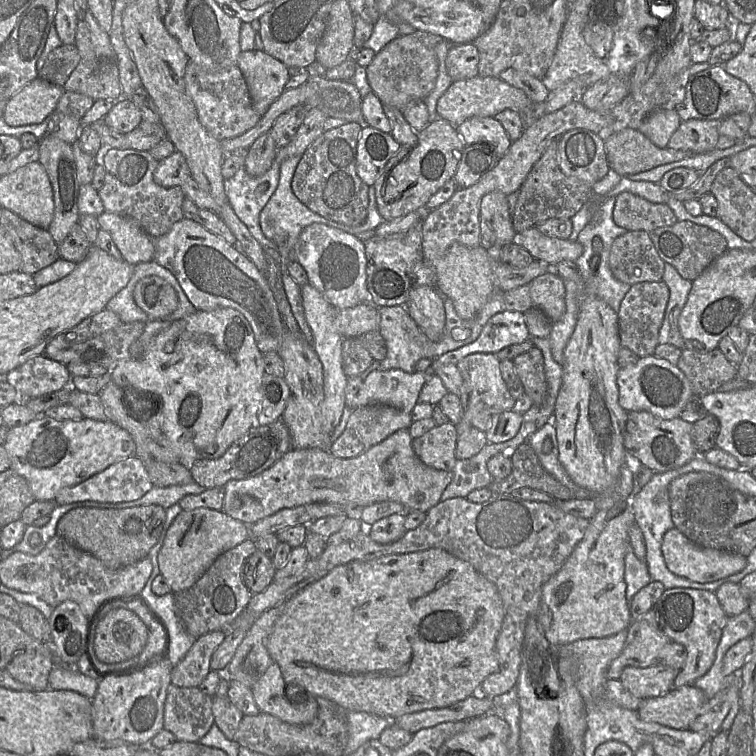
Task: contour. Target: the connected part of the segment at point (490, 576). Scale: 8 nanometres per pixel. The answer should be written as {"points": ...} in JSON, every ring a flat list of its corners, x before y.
{"points":[[511,493,493,494,483,503,473,503,463,497,441,500,426,512,426,518,417,528,407,530,395,542,377,543,364,528,350,540,337,545,326,545,318,558,308,558,297,573,273,581,265,590,252,595,246,610,260,615,285,603,341,564,369,561,389,554,441,548,470,563,477,572,496,585,501,597,504,619,495,645,498,668,483,680,479,689,483,696,491,698,516,686,527,620,539,607,543,585,561,569,584,537,588,524,588,519,565,513,555,503,523,500]]}

